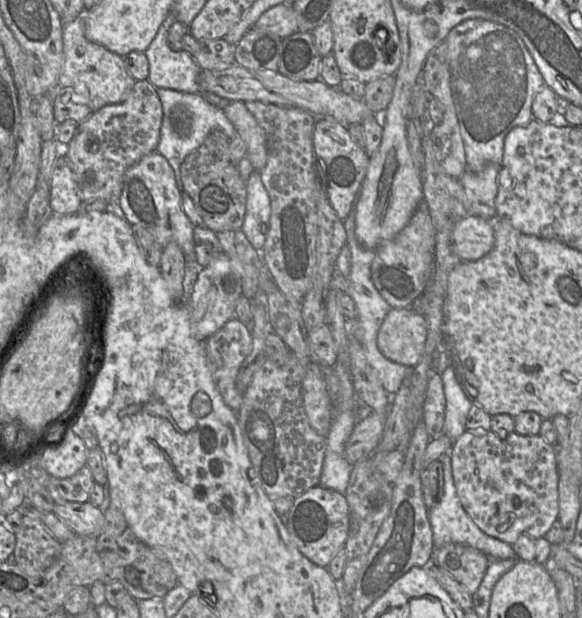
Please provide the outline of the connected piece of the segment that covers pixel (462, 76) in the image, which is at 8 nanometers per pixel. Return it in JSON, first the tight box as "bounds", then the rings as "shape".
{"bounds":[445,19,546,172],"shape":[[[467,19],[449,31],[445,39],[445,43],[447,44],[448,50],[450,89],[465,151],[466,170],[471,172],[480,172],[490,163],[501,165],[504,153],[504,139],[511,129],[527,125],[533,119],[531,111],[532,102],[535,94],[546,86],[544,79],[519,35],[502,24],[485,19]]]}

